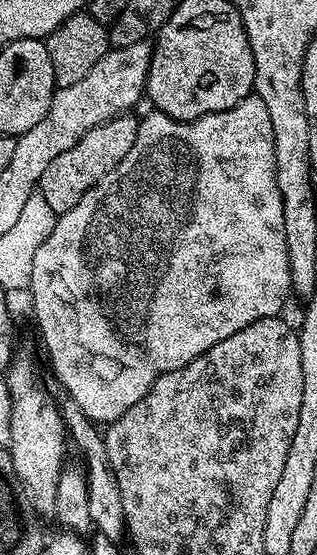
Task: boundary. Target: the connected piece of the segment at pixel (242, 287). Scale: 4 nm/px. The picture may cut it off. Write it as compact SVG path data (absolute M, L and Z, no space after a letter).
M252 93L246 99L242 99L237 105L233 105L233 109L222 111L221 113L209 113L205 117L194 119L188 123L177 121L173 117L169 117L165 113L154 109L148 110L148 112L147 116L142 116L139 119L137 141L133 141L133 149L129 149L129 153L125 153L125 157L119 164L102 181L97 185L93 185L93 189L89 189L89 193L85 193L85 197L81 197L81 201L77 201L77 205L73 205L73 209L69 209L64 215L56 218L53 225L53 233L49 233L49 237L45 237L45 241L41 241L41 249L37 249L37 253L33 253L33 277L31 278L29 296L31 295L31 307L35 310L35 323L39 326L40 337L43 338L43 347L47 350L48 357L51 358L51 367L55 370L55 375L59 378L60 385L71 394L68 395L70 402L76 403L81 409L81 413L85 413L85 417L96 425L106 425L117 421L117 417L121 417L121 413L125 413L125 409L133 409L133 405L137 405L137 401L141 401L141 397L145 397L145 393L149 393L149 389L153 385L153 381L157 381L157 377L161 377L173 369L181 369L185 365L189 365L189 361L201 357L201 353L213 349L213 345L225 341L225 337L233 337L233 333L253 325L253 321L276 318L282 312L279 310L282 309L287 295L290 296L292 294L291 274L289 273L287 246L285 245L283 202L281 201L279 186L275 180L273 121L269 121L269 109L265 109L265 101L261 101L258 95Z

